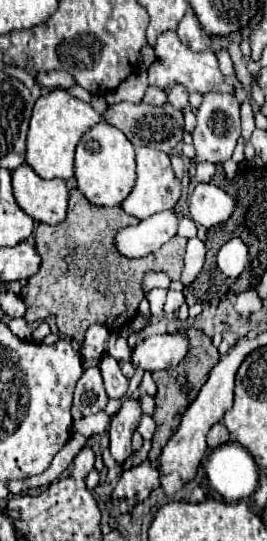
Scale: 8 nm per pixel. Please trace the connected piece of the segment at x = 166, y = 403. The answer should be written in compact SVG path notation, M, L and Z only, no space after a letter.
M190 328L190 330L184 330L184 334L186 334L188 340L190 340L190 350L188 350L186 358L184 358L176 368L152 372L152 378L154 378L154 382L158 384L156 410L154 410L152 418L154 418L154 422L158 424L158 428L156 428L156 434L154 434L154 438L152 438L152 450L150 450L150 454L148 454L148 460L150 460L150 462L156 462L156 460L158 460L160 452L162 452L162 448L164 448L164 444L166 444L166 442L170 440L170 436L176 432L182 414L186 412L186 408L190 406L190 402L198 396L202 384L208 380L210 370L212 370L214 364L220 360L218 350L214 348L212 340L210 340L204 332L200 332L200 330L196 330L196 328Z

